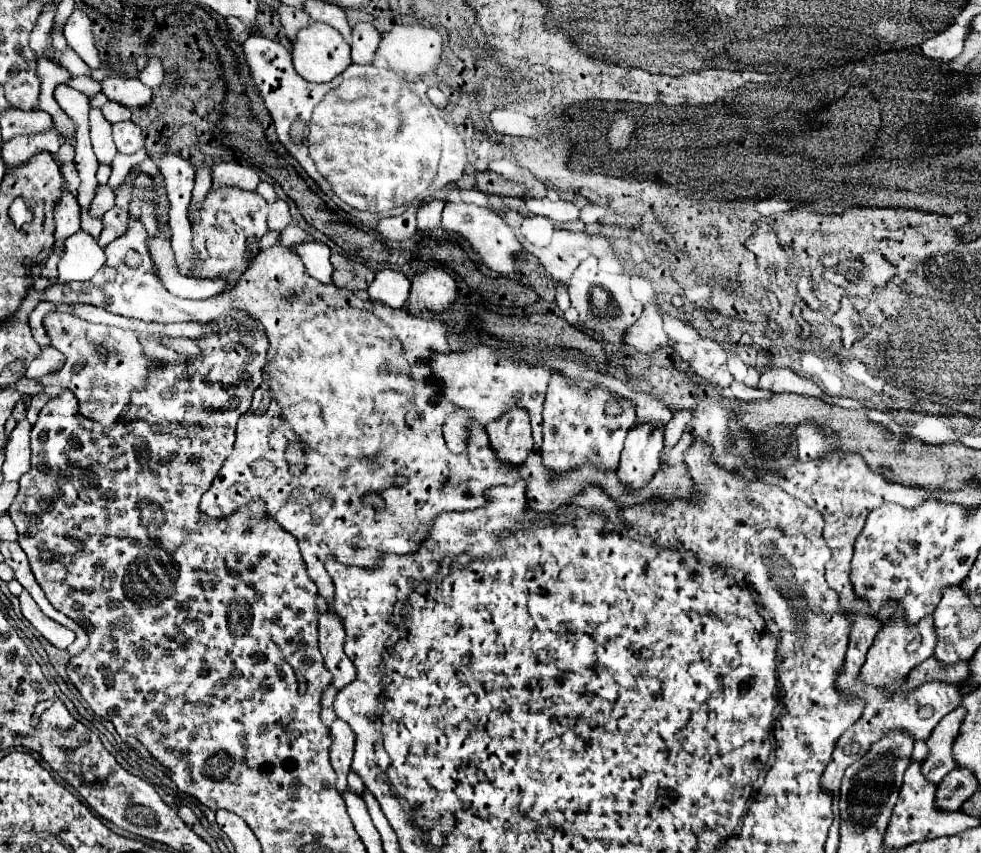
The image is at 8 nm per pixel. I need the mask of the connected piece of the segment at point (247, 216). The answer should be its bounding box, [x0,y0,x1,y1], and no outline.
[191,187,269,293]

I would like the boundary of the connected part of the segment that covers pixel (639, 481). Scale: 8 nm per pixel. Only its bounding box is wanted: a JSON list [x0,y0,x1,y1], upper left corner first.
[619,423,663,489]

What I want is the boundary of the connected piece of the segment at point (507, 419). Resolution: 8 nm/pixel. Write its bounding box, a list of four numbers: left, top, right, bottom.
[487,409,533,467]

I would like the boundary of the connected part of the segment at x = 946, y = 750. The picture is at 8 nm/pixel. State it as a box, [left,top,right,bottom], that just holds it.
[923,707,965,785]

